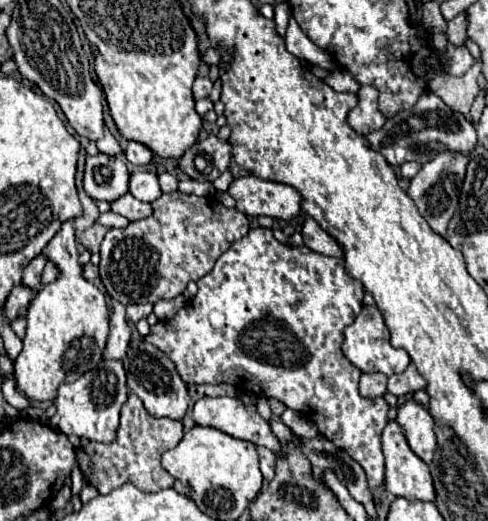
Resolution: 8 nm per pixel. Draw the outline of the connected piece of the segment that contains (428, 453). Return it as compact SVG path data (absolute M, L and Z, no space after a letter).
M407 399L397 411L397 423L403 429L403 435L411 447L411 451L431 463L437 439L435 439L435 419L431 417L429 409L415 399Z

